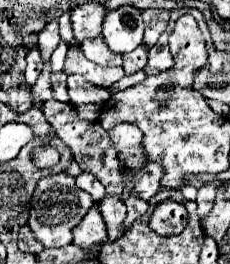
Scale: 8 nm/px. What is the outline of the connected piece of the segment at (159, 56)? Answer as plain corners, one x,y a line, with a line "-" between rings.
167,30
165,34
161,34
157,46
153,46
153,50
149,50
149,62
147,62
147,66
143,68
143,72
145,72
147,76
159,74
159,72
167,70
169,64
173,64
173,62
171,62
171,56
169,56
169,48
167,48
167,34
169,34
169,30

